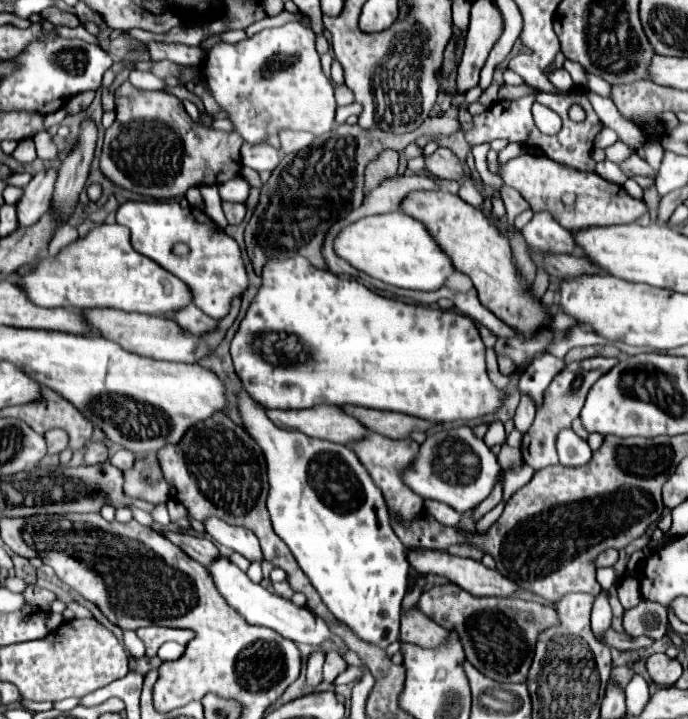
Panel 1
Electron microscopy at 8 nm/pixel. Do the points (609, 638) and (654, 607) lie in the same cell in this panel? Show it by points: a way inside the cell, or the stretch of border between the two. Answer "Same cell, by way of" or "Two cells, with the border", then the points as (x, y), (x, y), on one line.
Two cells, with the border (621, 629), (630, 636), (649, 636), (653, 639), (653, 641)

